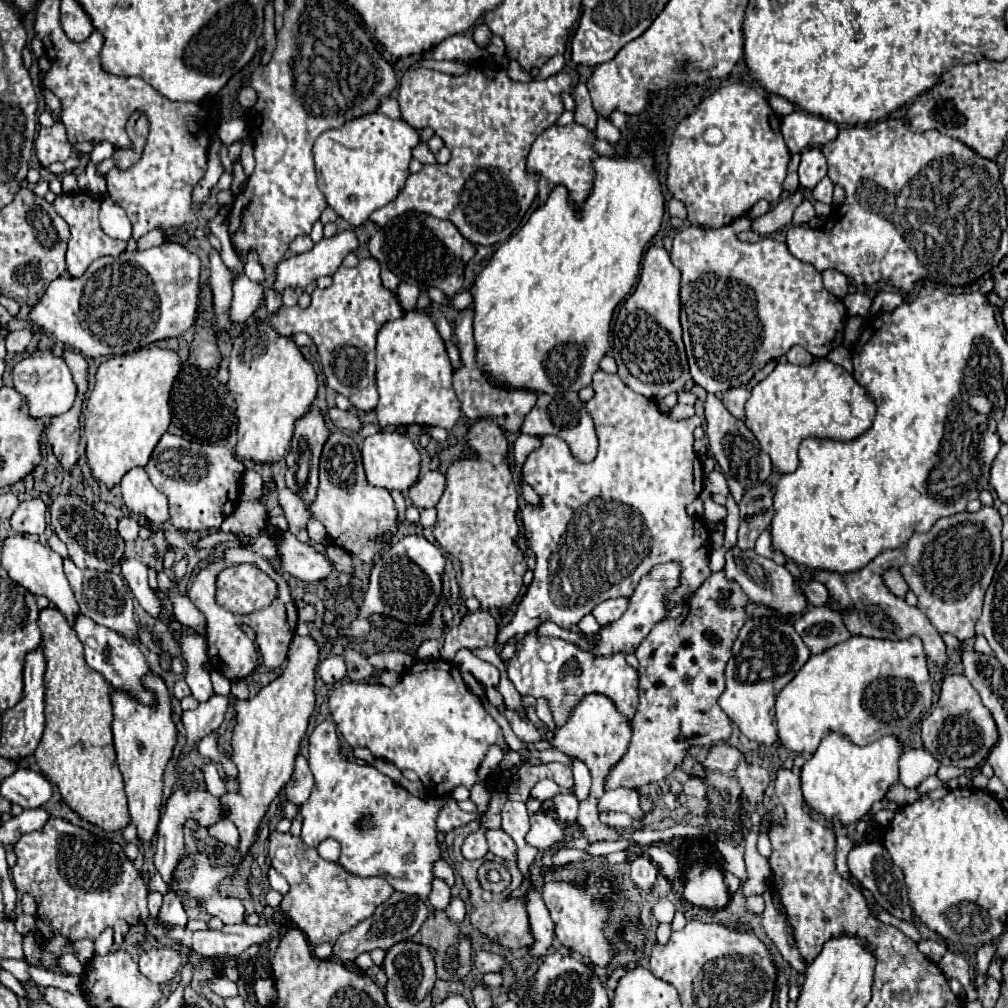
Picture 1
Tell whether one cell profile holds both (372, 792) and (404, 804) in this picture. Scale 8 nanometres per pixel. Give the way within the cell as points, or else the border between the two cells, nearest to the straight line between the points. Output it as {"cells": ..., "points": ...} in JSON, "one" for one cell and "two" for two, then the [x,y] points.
{"cells":"one","points":[[388,798]]}

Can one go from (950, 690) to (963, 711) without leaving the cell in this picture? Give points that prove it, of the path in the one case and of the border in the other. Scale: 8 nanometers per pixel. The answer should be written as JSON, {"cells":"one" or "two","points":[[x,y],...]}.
{"cells":"one","points":[[957,710]]}

